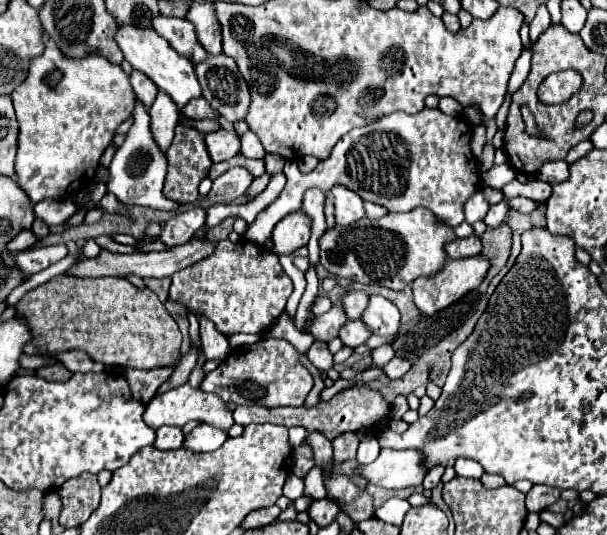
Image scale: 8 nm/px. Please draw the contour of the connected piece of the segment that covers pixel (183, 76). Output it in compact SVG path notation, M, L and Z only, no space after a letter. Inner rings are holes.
M120 25L114 39L116 39L120 51L124 53L124 59L136 71L142 71L144 75L148 75L158 85L160 91L164 91L172 97L172 101L178 107L184 107L190 99L200 97L200 85L198 85L194 65L190 63L190 59L180 57L180 53L176 53L172 49L172 45L168 45L168 41L164 37L160 37L154 29L136 29L134 25Z

